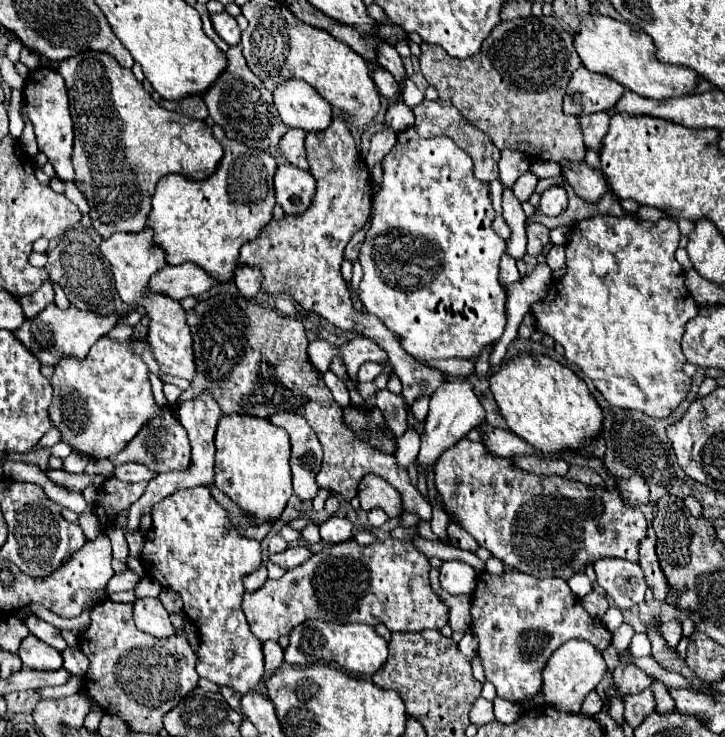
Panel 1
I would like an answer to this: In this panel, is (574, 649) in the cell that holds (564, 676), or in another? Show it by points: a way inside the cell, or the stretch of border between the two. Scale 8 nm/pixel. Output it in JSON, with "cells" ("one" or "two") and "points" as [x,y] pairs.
{"cells":"one","points":[[559,660]]}

